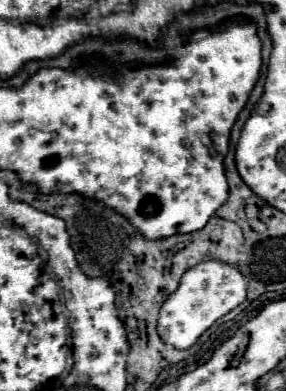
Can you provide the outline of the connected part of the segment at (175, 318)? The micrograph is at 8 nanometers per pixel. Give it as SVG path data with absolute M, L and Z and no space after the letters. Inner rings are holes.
M214 260L202 262L182 276L178 290L162 304L158 318L158 334L164 342L176 348L190 348L200 338L200 334L204 334L218 318L244 302L244 298L246 280L238 268Z

